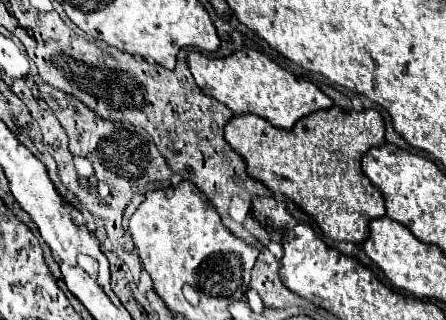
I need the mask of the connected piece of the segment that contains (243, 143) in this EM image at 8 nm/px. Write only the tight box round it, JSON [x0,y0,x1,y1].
[225,105,385,243]

